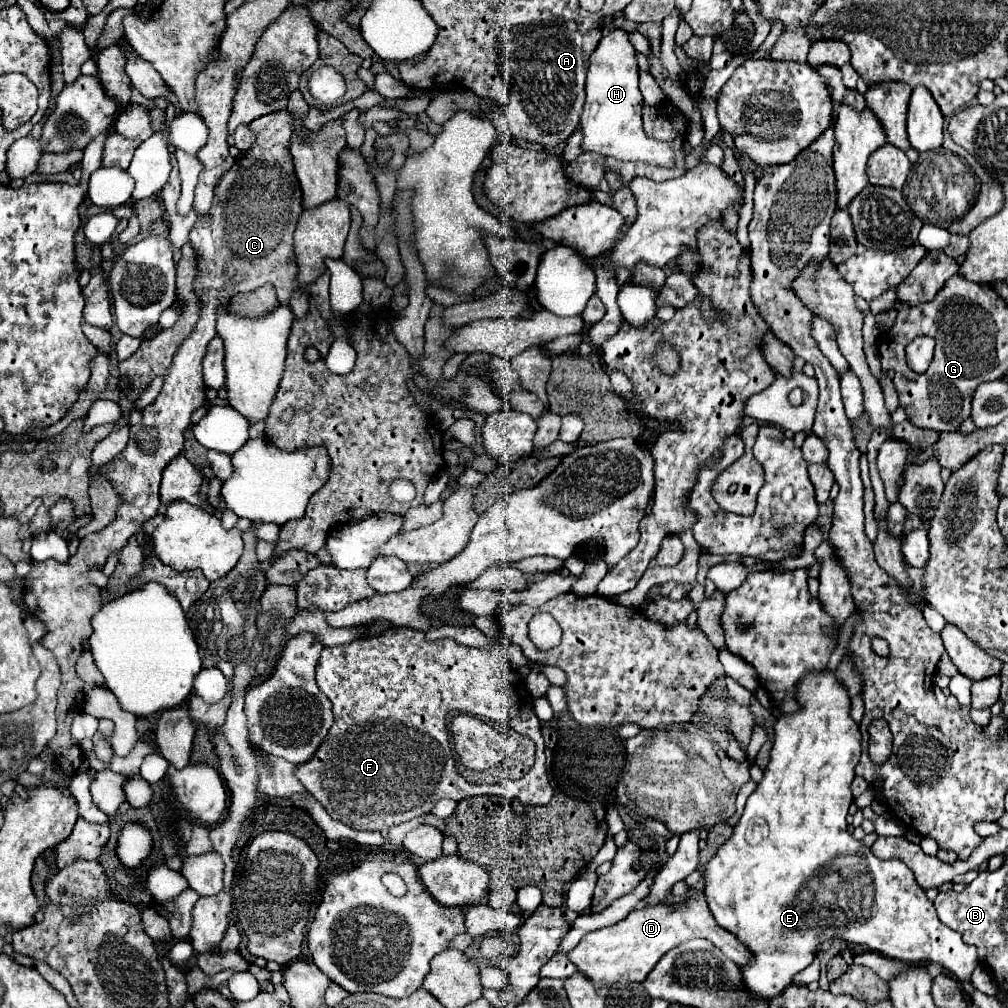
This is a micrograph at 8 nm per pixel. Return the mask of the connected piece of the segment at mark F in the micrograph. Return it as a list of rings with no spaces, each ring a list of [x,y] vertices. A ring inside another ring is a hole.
[[[395,628],[381,634],[379,638],[375,636],[335,648],[323,648],[319,664],[319,688],[325,696],[329,696],[335,708],[335,722],[319,750],[307,762],[303,762],[303,766],[295,766],[295,776],[299,782],[303,782],[307,792],[317,798],[317,802],[329,812],[331,818],[355,830],[385,830],[431,812],[435,802],[441,798],[459,802],[463,798],[471,798],[467,796],[469,792],[479,790],[479,784],[469,784],[455,770],[445,726],[445,718],[453,710],[465,712],[453,718],[451,736],[459,760],[467,770],[483,772],[495,768],[519,750],[515,736],[499,732],[475,716],[509,726],[515,732],[529,736],[539,746],[539,750],[545,748],[541,738],[541,722],[531,710],[533,696],[525,688],[523,680],[509,668],[505,650],[501,646],[469,648],[457,644],[455,640],[429,642],[419,630]]]

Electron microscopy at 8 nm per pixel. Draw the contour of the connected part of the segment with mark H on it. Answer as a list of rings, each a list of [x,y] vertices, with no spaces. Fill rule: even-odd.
[[[615,28],[609,32],[591,54],[591,64],[585,84],[587,100],[581,112],[583,150],[599,152],[615,160],[643,160],[657,166],[673,166],[673,152],[669,146],[655,146],[643,132],[643,96],[639,90],[637,50],[629,40],[629,32]]]

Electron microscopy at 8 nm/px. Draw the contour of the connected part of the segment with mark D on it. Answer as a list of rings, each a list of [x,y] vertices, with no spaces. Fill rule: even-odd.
[[[693,890],[681,902],[661,902],[659,906],[645,906],[633,910],[625,920],[587,934],[573,950],[569,950],[569,960],[577,966],[579,972],[583,972],[593,982],[643,982],[667,950],[691,938],[711,940],[723,954],[727,954],[727,958],[731,958],[741,968],[749,966],[755,960],[755,954],[751,954],[747,946],[739,942],[739,938],[735,938],[731,932],[723,930],[715,922],[707,906],[707,898],[703,896],[703,890]]]

